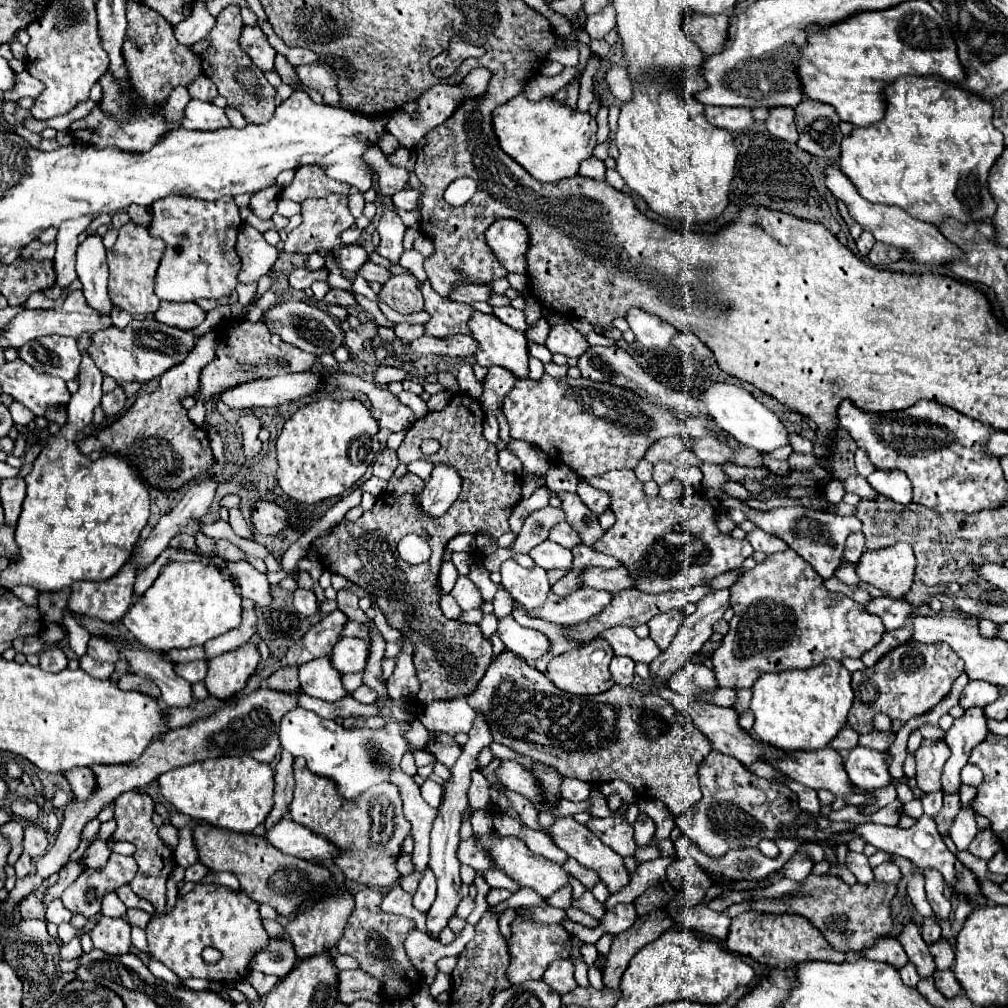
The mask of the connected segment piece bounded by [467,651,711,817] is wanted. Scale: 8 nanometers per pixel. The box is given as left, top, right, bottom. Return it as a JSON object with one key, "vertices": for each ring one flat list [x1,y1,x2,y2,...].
{"vertices":[[505,651,489,665,479,687,467,701,475,711,485,715,495,743,527,755,533,761,553,765,563,777,587,783,607,783,613,779,627,781,641,797,661,801,675,817,701,799,701,791,697,791,697,765,711,753,711,743,657,693,613,685,609,691,591,697,569,695,559,691,541,671,527,665,525,659]]}

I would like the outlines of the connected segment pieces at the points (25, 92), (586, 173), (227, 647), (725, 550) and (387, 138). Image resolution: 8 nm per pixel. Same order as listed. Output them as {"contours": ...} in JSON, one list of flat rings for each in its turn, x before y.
{"contours":[[[21,71,15,75,15,87,3,95,5,101,17,101,21,97,39,97,43,91,43,83,39,83,35,77,31,77,27,71]],[[591,157,591,159,581,161,581,165,579,165,579,173,581,173,583,177,603,179,603,175,605,175,605,165,603,165,603,161,599,161,599,159]],[[247,609,243,611,243,621,237,629,231,629,229,633,217,637,217,639,211,639,205,643,205,651,207,651,207,657,217,657,217,655,223,655,227,651,233,651,241,645,245,645,257,631,257,615,255,615,255,609]],[[631,469,621,471,607,471,607,475,585,479,591,487,597,487,605,491,611,499,609,509,615,513,617,521,615,525,605,531,605,535,593,545,597,551,615,557,619,563,627,565,631,575,635,575,637,589,643,593,663,593,673,589,685,589,685,587,697,587,713,577,741,567,741,563,753,555,753,547,745,539,731,539,729,535,723,535,713,519,713,505,701,497,679,497,673,501,665,501,661,497,647,499,643,495,643,483,635,477]],[[385,133,385,135,379,139,379,147,381,147,383,155,385,155,385,157,389,157,389,155,399,147,399,141,397,141,391,133]]]}

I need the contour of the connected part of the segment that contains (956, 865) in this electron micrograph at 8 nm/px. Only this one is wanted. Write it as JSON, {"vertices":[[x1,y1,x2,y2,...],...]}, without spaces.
{"vertices":[[921,815,917,819,917,823,911,829,899,829,899,827,887,827,887,825,877,825,877,823,861,823,853,829,865,843,875,845,881,851,887,851,891,855,901,855,905,859,909,859,911,863,915,863,921,869,937,869,945,883,953,885,955,891,959,893,959,897,969,897,971,901,975,901,977,897,981,897,979,893,979,883,975,879,975,875,945,847,941,835,937,833,935,821,927,815]]}

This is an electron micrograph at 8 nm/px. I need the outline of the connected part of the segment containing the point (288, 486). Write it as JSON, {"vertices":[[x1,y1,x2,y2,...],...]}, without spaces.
{"vertices":[[319,399,297,409,283,425,277,437,277,483,285,495,299,503,317,503,331,497,339,497,347,493,369,469,373,457,379,451,379,441,371,439,379,431,377,421,371,417,369,409,361,401,333,401,333,399]]}

